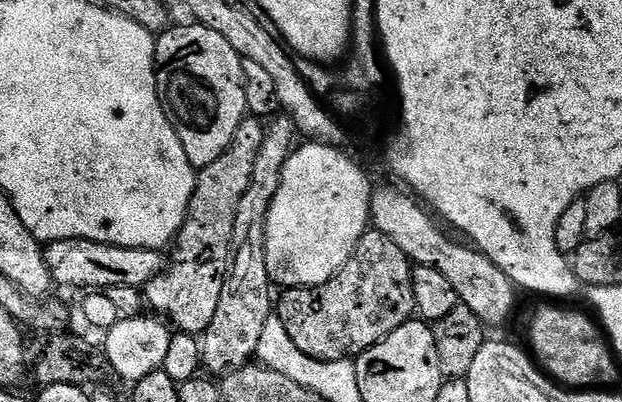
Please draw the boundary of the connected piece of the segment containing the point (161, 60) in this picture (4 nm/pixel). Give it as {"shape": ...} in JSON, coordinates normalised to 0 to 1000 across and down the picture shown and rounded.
{"shape":[[[302,55],[297,70],[272,67],[268,80],[256,82],[251,100],[251,199],[248,224],[257,246],[257,271],[267,284],[270,308],[280,313],[286,343],[293,353],[293,373],[299,373],[299,393],[305,393],[310,418],[320,423],[338,413],[370,363],[376,343],[376,323],[400,286],[395,264],[395,194],[392,192],[392,149],[357,95],[357,85],[344,85],[331,65]]]}

